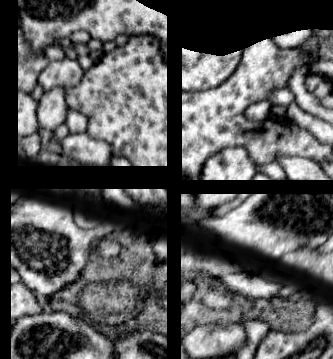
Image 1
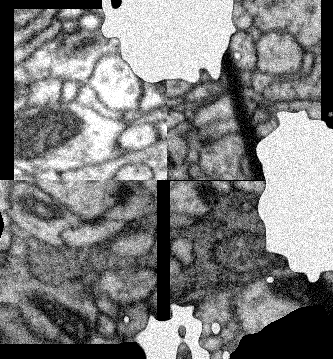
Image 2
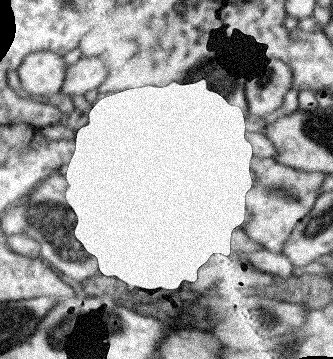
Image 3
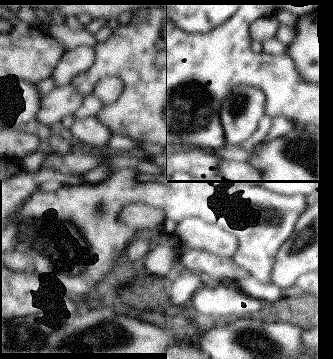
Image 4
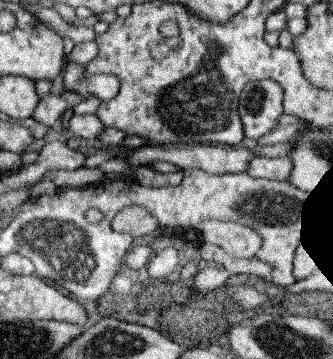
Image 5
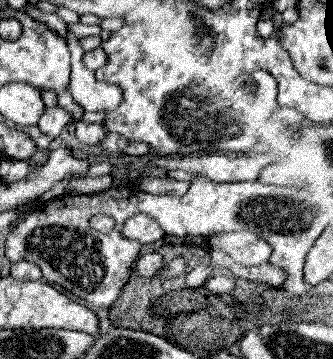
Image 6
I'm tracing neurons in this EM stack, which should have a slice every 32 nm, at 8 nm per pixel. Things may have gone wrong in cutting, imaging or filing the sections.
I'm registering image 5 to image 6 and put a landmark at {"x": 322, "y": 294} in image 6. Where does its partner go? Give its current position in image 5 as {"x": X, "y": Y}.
{"x": 315, "y": 286}

